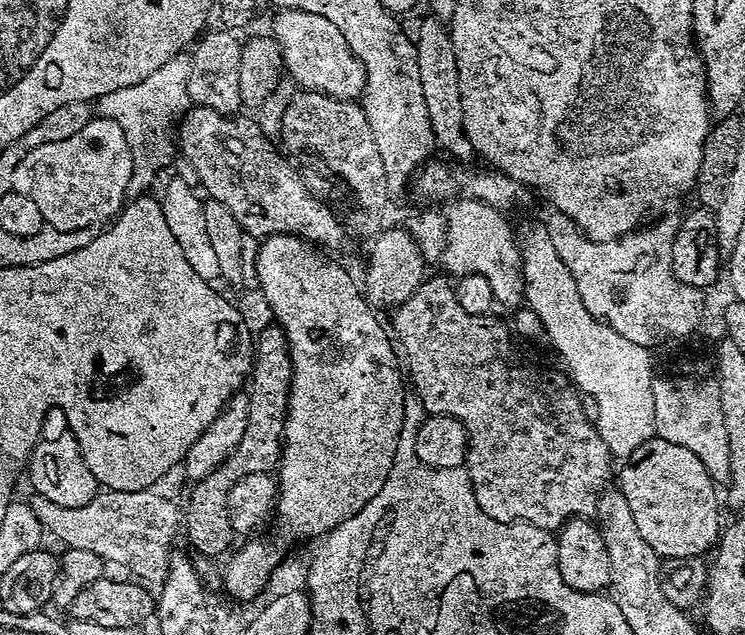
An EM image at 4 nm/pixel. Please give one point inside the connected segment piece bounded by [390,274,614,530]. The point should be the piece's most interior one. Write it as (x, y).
(534, 456)

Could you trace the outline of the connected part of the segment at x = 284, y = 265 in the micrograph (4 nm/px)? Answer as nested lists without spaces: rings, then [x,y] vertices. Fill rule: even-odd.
[[[274,234],[265,236],[259,241],[256,250],[256,283],[258,292],[264,295],[266,303],[272,307],[271,319],[283,328],[288,339],[288,353],[292,359],[292,385],[288,391],[288,410],[284,414],[284,443],[280,450],[280,463],[278,465],[278,491],[276,493],[276,506],[274,509],[275,523],[280,523],[280,528],[292,540],[308,540],[311,536],[323,538],[330,530],[337,528],[346,518],[350,518],[386,482],[390,474],[390,466],[394,458],[400,452],[398,438],[404,430],[404,397],[406,388],[400,385],[402,380],[402,368],[398,363],[398,352],[391,339],[384,340],[386,328],[380,325],[377,313],[371,304],[364,299],[361,285],[352,281],[352,276],[340,264],[335,264],[332,260],[327,260],[321,249],[317,245],[309,244],[302,236],[291,236],[290,234]]]

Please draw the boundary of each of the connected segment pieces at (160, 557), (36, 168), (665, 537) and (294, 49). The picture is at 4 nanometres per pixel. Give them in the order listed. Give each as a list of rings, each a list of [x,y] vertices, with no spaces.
[[[156,490],[143,492],[97,491],[86,506],[58,506],[46,498],[33,495],[30,503],[44,530],[53,532],[64,548],[90,550],[105,562],[112,560],[129,568],[133,577],[141,581],[164,579],[168,570],[168,559],[177,543],[176,531],[182,528],[182,512],[172,500],[159,496]]]
[[[96,116],[71,138],[62,138],[62,142],[46,142],[30,150],[30,154],[26,154],[26,158],[22,158],[14,170],[12,191],[26,194],[26,198],[38,206],[47,227],[67,232],[83,228],[96,230],[120,215],[128,196],[131,173],[130,146],[126,142],[126,134],[122,134],[122,126],[105,116]]]
[[[651,436],[634,454],[627,456],[623,464],[624,469],[618,472],[620,493],[630,502],[634,523],[657,556],[669,560],[703,557],[704,551],[717,543],[722,531],[720,512],[716,509],[717,485],[686,446]]]
[[[282,8],[275,13],[272,20],[270,36],[280,48],[280,57],[283,60],[283,71],[292,75],[292,80],[305,92],[321,92],[339,100],[359,101],[364,95],[365,74],[364,67],[358,62],[356,55],[346,46],[346,38],[330,22],[330,18],[322,18],[322,14],[310,14],[306,10],[297,8]]]

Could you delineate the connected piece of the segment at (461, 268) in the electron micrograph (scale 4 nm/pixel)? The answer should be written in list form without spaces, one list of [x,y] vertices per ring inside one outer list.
[[[460,198],[452,202],[448,210],[446,209],[446,246],[442,265],[444,264],[445,273],[456,278],[484,275],[486,281],[498,286],[499,303],[504,303],[512,310],[524,300],[522,252],[517,240],[515,242],[512,238],[512,232],[502,215],[504,214],[501,211],[477,200]]]

